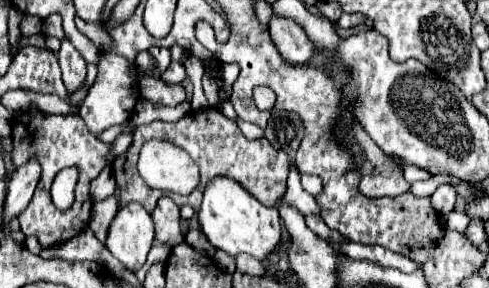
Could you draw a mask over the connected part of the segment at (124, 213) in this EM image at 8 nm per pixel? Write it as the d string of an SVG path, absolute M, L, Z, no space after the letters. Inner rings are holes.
M129 203L115 213L105 247L129 271L137 271L153 245L153 219L141 203Z

